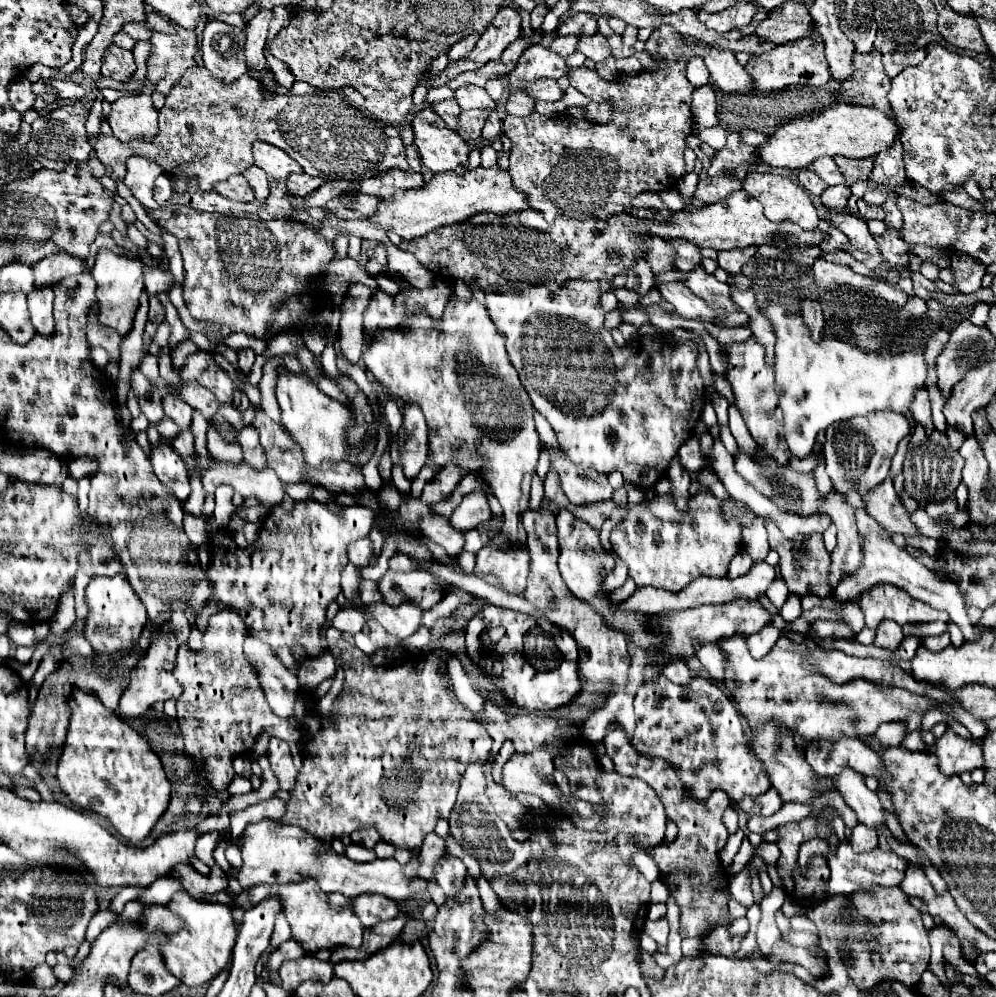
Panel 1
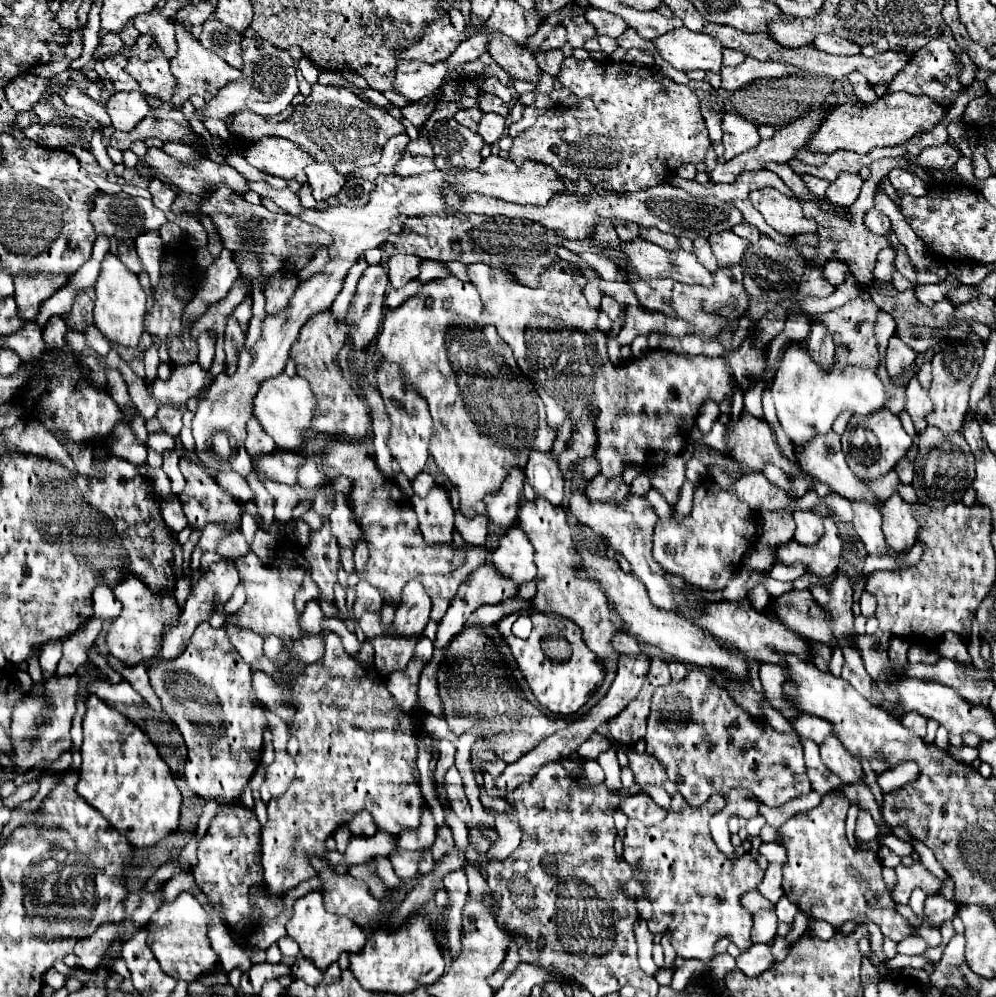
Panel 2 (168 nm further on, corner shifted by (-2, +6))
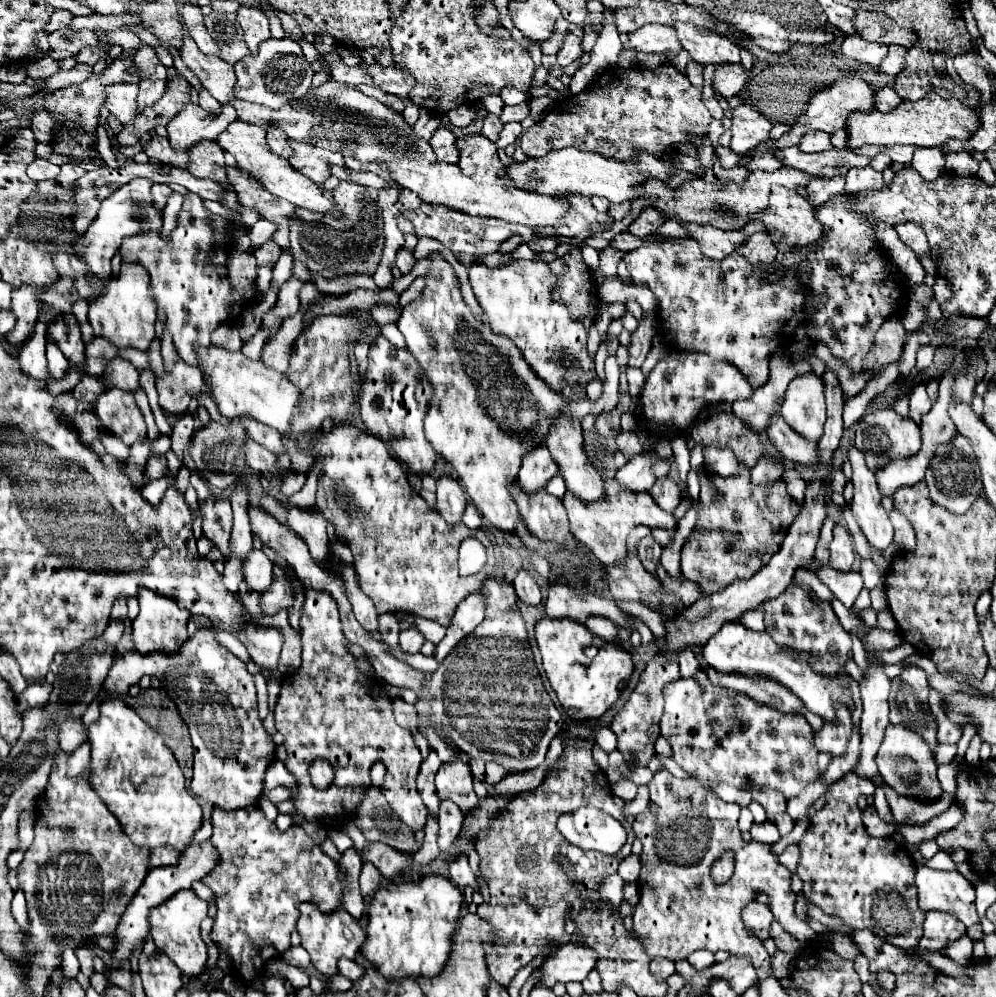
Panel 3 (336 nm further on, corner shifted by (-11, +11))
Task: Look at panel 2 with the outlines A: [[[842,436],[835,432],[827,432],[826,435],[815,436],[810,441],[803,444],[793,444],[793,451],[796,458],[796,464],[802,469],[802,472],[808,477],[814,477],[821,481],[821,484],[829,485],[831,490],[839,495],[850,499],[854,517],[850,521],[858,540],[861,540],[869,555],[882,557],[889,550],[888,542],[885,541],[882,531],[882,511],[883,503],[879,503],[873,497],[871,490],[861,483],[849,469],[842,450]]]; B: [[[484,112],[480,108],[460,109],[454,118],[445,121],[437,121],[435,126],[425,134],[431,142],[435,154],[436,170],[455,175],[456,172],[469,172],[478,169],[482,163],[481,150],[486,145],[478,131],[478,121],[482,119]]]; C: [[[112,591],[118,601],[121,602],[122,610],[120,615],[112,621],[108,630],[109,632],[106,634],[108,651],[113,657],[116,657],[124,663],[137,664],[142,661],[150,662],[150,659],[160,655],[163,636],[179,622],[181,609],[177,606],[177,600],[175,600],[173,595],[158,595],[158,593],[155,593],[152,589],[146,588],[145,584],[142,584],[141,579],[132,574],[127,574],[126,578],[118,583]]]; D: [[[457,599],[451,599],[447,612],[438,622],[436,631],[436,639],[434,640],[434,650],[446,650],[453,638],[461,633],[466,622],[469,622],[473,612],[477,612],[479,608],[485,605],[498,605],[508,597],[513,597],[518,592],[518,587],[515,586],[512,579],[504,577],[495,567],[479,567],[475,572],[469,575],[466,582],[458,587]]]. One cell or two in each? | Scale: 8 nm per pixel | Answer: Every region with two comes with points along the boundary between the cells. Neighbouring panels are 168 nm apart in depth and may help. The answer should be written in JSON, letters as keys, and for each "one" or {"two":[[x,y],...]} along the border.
{"A":{"two":[[851,501],[864,500],[874,504],[879,510]]},"B":{"two":[[453,118],[465,126],[476,132]]},"C":"one","D":"one"}

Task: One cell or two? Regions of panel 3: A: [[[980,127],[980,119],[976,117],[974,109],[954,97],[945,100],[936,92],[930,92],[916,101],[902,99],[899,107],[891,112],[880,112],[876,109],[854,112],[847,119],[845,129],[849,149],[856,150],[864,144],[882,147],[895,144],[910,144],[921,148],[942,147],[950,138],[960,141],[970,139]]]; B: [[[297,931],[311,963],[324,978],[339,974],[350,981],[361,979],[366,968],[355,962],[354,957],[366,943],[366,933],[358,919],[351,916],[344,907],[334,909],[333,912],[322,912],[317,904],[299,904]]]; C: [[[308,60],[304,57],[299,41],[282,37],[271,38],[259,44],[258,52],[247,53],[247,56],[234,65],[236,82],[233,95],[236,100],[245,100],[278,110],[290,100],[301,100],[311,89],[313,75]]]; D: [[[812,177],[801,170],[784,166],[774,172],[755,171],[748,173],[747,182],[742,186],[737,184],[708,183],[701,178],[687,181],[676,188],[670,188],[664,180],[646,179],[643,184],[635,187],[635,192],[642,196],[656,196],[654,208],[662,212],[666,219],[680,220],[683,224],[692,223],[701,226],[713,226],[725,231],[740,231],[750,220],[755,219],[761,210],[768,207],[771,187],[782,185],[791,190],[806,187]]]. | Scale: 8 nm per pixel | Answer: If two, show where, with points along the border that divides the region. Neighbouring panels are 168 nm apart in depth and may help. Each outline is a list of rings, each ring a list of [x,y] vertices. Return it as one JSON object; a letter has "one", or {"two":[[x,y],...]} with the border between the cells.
{"A":"one","B":{"two":[[353,961],[342,958],[338,962],[338,973]]},"C":"one","D":"one"}

